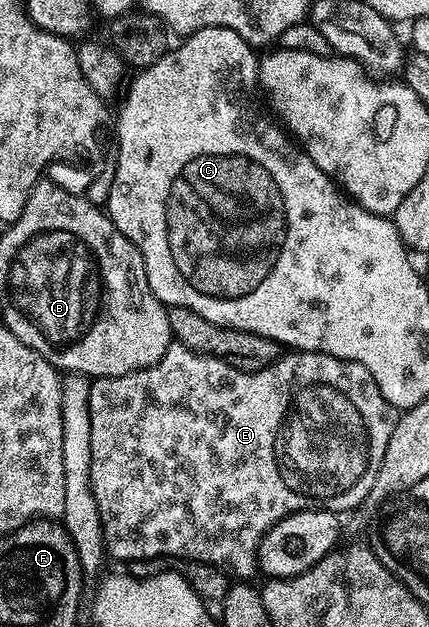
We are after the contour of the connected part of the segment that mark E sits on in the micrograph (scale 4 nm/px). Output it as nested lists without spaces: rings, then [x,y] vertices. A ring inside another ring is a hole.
[[[173,343],[165,351],[165,355],[155,365],[151,365],[147,369],[138,369],[132,373],[125,375],[117,375],[109,377],[100,375],[99,378],[91,381],[91,390],[89,391],[89,418],[92,427],[92,461],[91,461],[91,486],[90,495],[97,503],[97,511],[100,512],[100,525],[103,528],[103,539],[106,545],[106,552],[111,557],[115,556],[119,561],[143,561],[146,557],[171,557],[170,559],[186,559],[188,561],[206,561],[209,565],[216,565],[217,568],[226,571],[235,579],[251,579],[254,573],[257,573],[257,554],[259,552],[259,541],[263,538],[263,534],[267,530],[273,528],[282,517],[287,517],[291,513],[299,513],[303,509],[330,509],[336,508],[335,501],[339,501],[344,497],[349,501],[353,495],[350,491],[359,480],[367,473],[370,465],[378,466],[382,462],[385,455],[385,447],[389,447],[389,435],[393,435],[393,427],[397,420],[397,410],[388,403],[385,395],[381,395],[381,391],[377,387],[377,383],[373,379],[373,375],[369,375],[369,371],[365,371],[365,367],[359,361],[342,361],[340,357],[334,357],[328,353],[308,353],[306,351],[291,351],[280,356],[277,363],[273,363],[269,367],[265,367],[256,373],[242,373],[237,367],[229,367],[229,363],[225,363],[221,359],[213,359],[206,357],[200,353],[189,351],[183,345]]]

